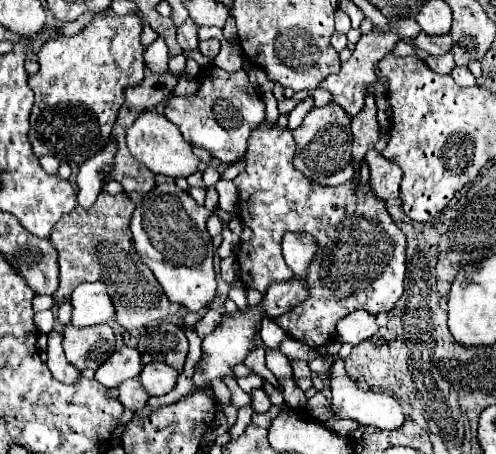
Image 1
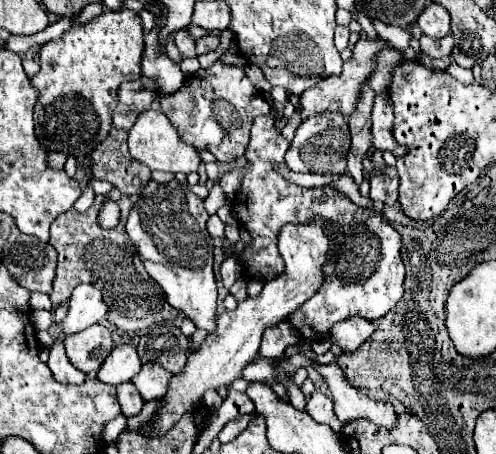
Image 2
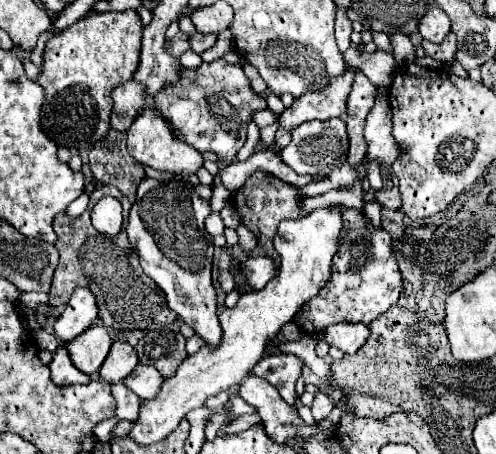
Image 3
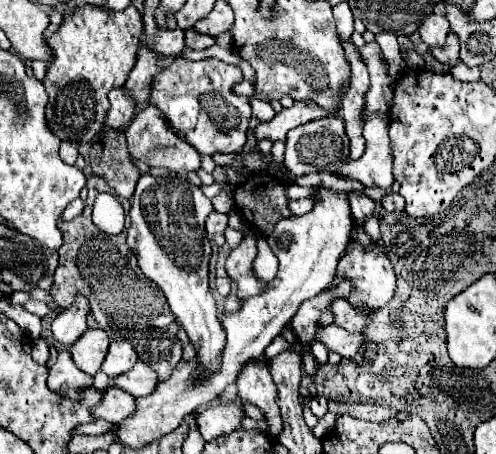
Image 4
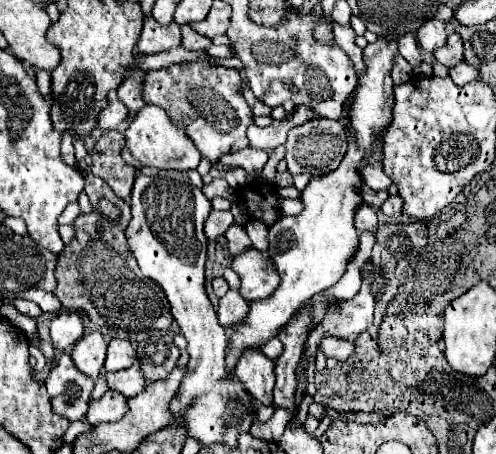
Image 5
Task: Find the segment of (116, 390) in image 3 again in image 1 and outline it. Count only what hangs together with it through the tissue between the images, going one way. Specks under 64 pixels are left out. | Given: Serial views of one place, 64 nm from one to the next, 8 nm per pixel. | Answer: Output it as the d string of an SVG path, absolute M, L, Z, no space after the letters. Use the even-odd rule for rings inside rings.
M134 378L134 380L126 380L124 384L118 386L118 398L120 398L120 404L124 406L124 410L140 410L144 408L146 400L148 400L148 394L144 392L144 388L140 388L140 380Z

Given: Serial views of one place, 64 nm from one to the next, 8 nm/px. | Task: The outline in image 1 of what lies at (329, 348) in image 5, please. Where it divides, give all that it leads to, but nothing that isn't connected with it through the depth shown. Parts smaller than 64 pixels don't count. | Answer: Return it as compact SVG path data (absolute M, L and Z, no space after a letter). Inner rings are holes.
M356 310L350 316L346 316L344 320L338 322L336 326L336 340L340 344L360 344L364 340L368 340L380 326L376 324L376 318L368 312Z

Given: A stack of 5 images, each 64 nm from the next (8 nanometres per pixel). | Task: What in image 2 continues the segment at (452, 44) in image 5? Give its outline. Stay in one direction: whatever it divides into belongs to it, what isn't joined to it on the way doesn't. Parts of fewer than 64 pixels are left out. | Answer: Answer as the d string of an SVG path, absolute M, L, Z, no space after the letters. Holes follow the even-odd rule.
M448 34L442 40L432 40L428 36L420 36L420 46L422 46L422 52L430 58L444 58L444 56L452 54L454 36Z

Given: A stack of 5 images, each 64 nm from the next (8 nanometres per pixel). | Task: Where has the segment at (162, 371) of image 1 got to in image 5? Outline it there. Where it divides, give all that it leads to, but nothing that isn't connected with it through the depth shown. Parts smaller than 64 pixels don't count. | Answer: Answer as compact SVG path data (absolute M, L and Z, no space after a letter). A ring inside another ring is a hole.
M138 364L130 366L126 370L118 370L118 372L106 372L104 378L106 378L110 390L116 390L116 392L120 392L126 398L136 396L146 386L146 380L144 380Z

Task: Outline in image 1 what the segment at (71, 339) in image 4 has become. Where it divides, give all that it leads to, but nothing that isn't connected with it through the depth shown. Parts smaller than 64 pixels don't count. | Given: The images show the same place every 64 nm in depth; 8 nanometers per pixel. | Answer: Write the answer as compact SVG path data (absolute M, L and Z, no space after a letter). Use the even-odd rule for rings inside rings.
M78 284L72 292L72 318L70 326L84 328L94 324L106 324L114 316L114 308L110 296L106 292L106 284Z

